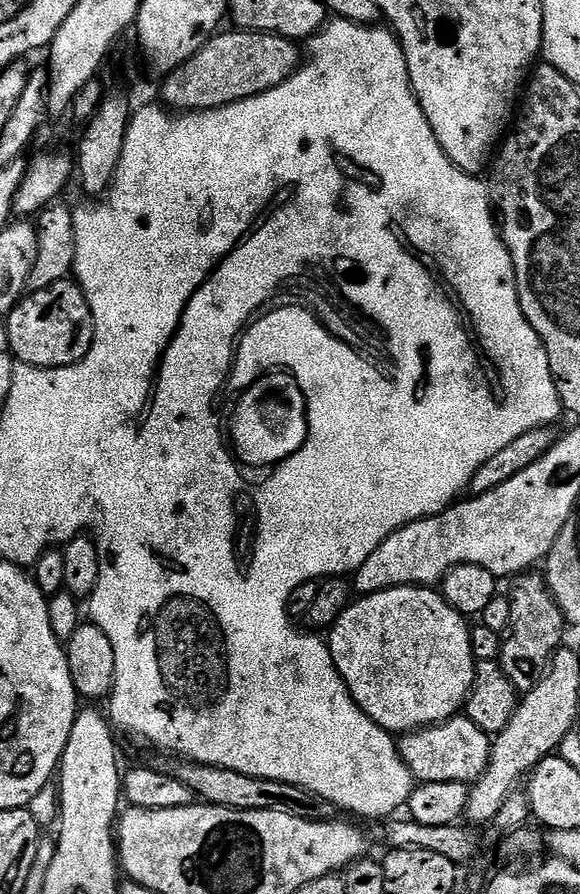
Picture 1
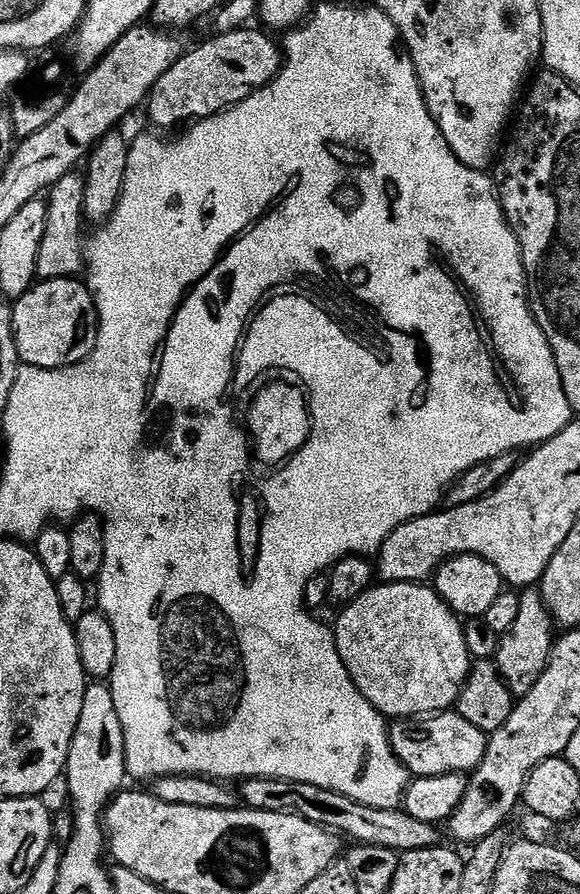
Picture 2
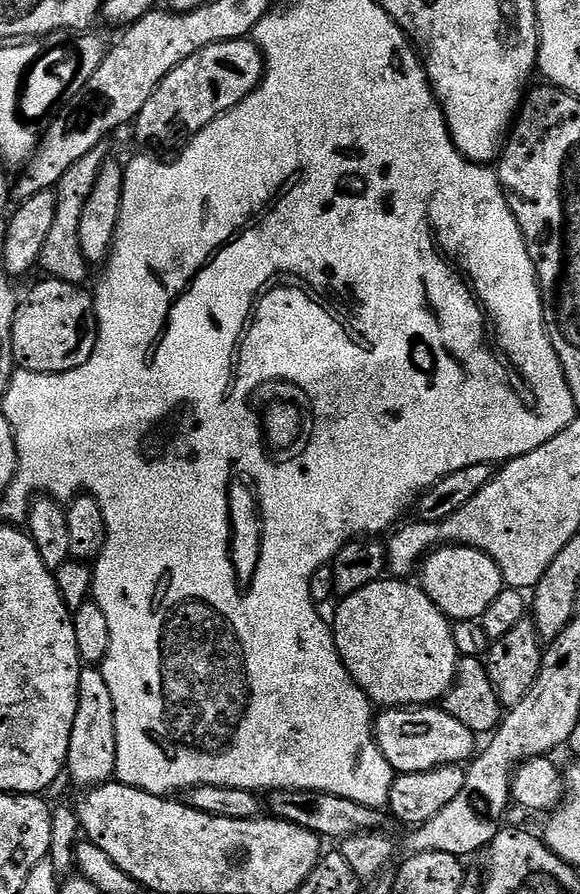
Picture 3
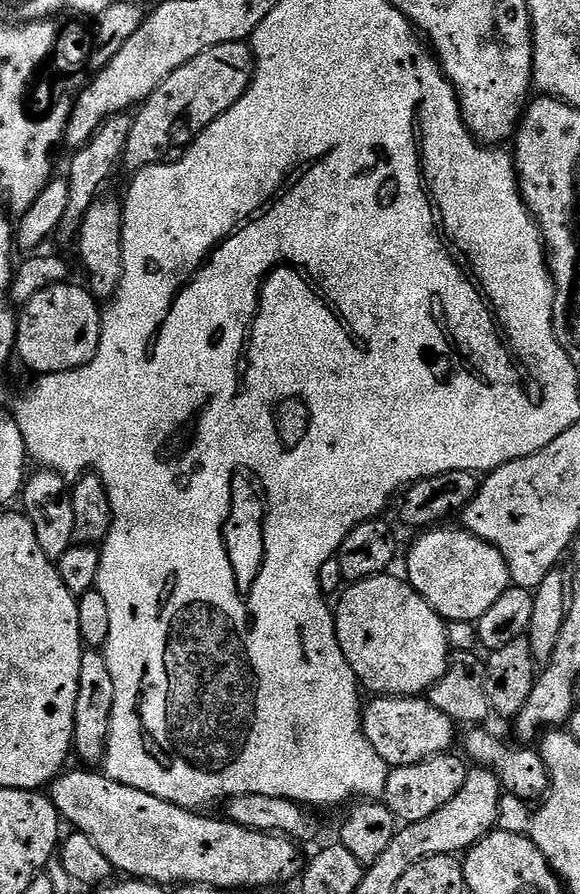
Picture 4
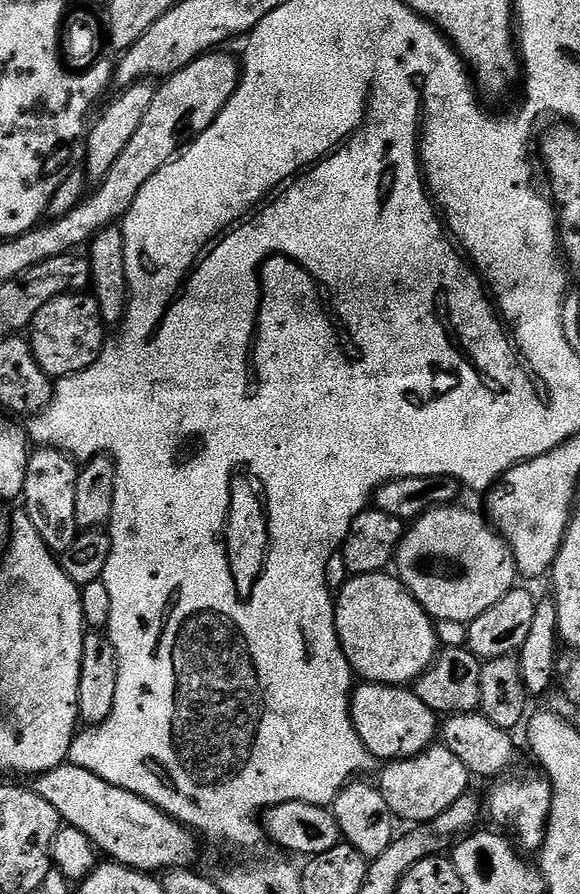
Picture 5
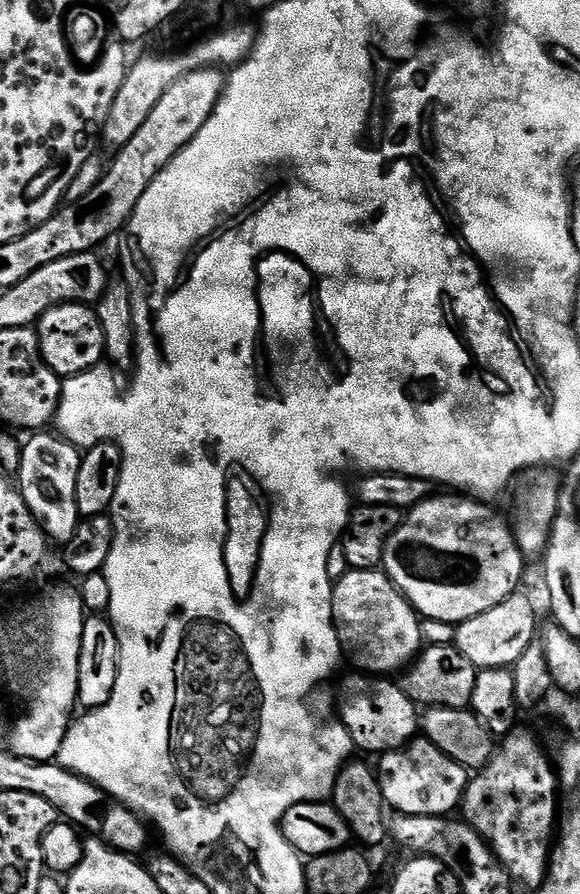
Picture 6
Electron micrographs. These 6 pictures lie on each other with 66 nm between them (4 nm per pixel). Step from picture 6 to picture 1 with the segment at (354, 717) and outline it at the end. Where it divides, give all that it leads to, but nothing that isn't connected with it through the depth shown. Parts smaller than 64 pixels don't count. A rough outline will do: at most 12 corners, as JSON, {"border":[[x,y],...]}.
{"border":[[457,714],[401,735],[419,783],[473,785],[493,737]]}

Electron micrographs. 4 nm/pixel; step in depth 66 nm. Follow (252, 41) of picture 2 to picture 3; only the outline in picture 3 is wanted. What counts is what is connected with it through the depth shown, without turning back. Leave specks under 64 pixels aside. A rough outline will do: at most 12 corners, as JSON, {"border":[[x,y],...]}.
{"border":[[252,38],[190,54],[136,115],[137,142],[187,145],[259,86]]}

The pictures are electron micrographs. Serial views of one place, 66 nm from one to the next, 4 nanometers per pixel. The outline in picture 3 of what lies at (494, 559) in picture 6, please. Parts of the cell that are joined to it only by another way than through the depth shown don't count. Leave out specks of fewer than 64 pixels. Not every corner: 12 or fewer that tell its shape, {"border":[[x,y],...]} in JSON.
{"border":[[445,544],[419,587],[453,622],[483,618],[506,586],[494,558]]}

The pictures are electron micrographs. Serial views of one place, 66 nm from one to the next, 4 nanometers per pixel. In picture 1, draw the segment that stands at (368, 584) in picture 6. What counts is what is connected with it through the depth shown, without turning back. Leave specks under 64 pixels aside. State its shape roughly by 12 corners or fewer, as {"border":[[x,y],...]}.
{"border":[[431,587],[353,599],[326,639],[393,734],[451,720],[478,663]]}

